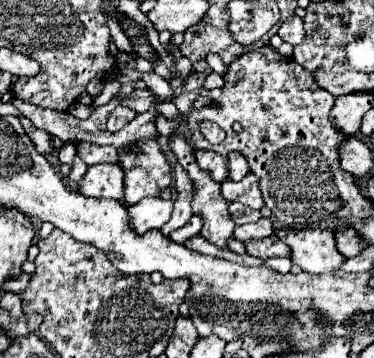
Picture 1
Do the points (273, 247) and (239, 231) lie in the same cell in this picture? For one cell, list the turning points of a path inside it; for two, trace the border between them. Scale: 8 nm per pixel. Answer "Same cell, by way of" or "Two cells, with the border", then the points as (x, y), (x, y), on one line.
Two cells, with the border (244, 243), (250, 240), (263, 240), (264, 238), (267, 238), (268, 236), (271, 236), (274, 233)

